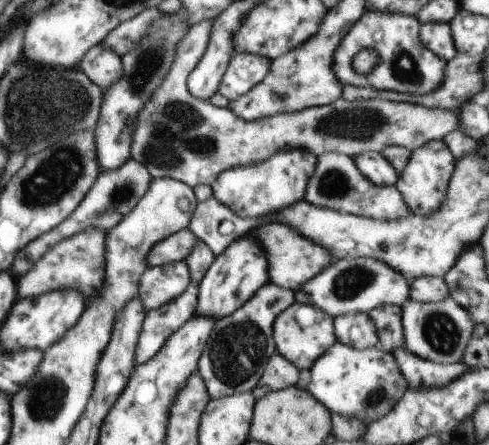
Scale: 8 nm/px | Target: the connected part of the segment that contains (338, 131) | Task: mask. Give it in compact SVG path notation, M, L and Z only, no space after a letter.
M213 18L197 22L190 27L187 36L177 44L175 60L169 68L169 74L157 86L149 102L143 106L141 114L133 124L133 144L131 158L146 165L152 178L172 178L196 186L213 186L217 176L234 166L253 166L257 162L265 162L283 150L308 150L316 157L329 152L355 157L365 151L381 152L386 146L399 145L407 150L417 150L433 141L443 141L446 134L459 128L459 116L454 110L433 110L420 104L408 102L393 102L385 99L367 99L348 101L343 97L328 105L309 107L297 112L281 112L273 116L263 116L259 120L243 120L229 108L219 108L210 100L203 101L195 98L187 88L189 74L209 46L209 34L213 28Z

